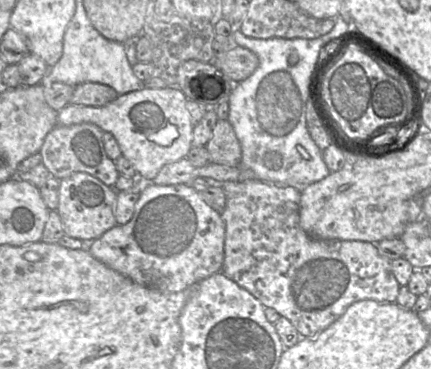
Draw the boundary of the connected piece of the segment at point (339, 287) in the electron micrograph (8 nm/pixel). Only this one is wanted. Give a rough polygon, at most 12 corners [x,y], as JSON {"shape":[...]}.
{"shape":[[223,182],[221,272],[315,337],[394,303],[377,246],[321,240],[301,191]]}

